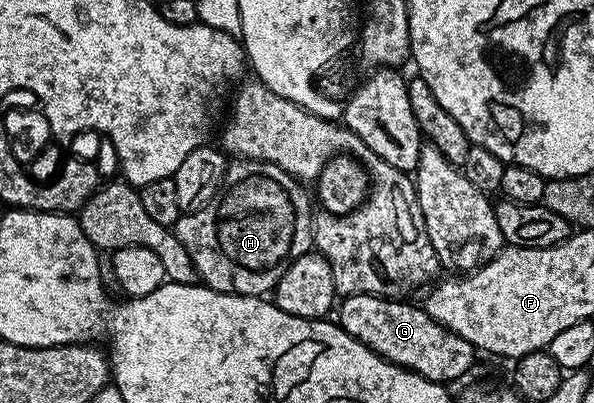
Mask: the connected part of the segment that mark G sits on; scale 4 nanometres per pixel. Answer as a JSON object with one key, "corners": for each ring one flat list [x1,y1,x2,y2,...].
{"corners":[[373,293,350,295,339,302,338,323,358,343,370,347,379,357,401,365,431,381,449,383,464,377,478,358,478,350,462,335,442,327,419,304,407,305,407,300,379,297]]}

